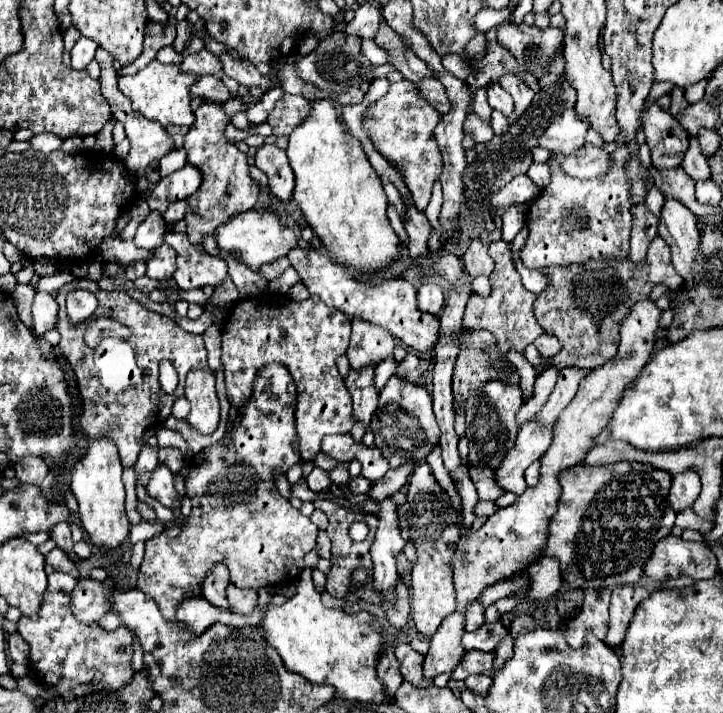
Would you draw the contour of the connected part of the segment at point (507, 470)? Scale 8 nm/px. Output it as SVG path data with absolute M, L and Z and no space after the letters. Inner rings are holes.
M537 420L527 422L519 430L513 450L507 452L503 462L495 468L497 486L505 492L521 494L527 488L523 478L525 468L545 454L545 450L551 444L551 436L553 436L553 428L547 428Z

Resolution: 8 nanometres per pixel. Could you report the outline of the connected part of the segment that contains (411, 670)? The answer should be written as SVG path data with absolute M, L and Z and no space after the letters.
M397 644L395 648L395 656L401 664L401 674L405 680L409 680L411 684L417 684L417 686L431 686L433 680L427 680L423 676L423 660L425 656L415 652L409 644Z

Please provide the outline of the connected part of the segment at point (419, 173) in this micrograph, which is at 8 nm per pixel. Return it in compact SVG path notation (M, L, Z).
M401 80L389 86L387 94L373 102L365 112L365 132L373 140L375 150L385 154L393 164L397 164L405 174L405 184L413 194L413 204L423 212L429 204L435 180L441 176L443 160L437 142L431 142L435 126L441 122L441 114L425 102L409 80Z

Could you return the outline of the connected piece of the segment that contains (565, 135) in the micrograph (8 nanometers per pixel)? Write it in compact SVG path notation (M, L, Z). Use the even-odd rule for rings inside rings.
M569 110L561 114L539 138L539 146L549 150L549 152L559 152L559 154L573 154L577 148L585 144L585 134L589 130L589 124L577 120L575 110Z

